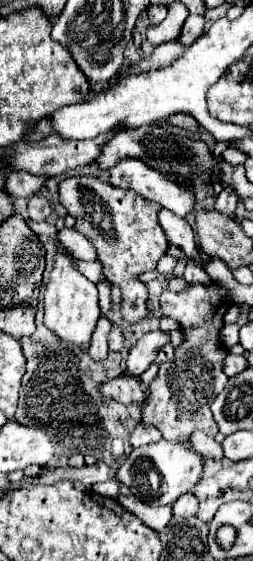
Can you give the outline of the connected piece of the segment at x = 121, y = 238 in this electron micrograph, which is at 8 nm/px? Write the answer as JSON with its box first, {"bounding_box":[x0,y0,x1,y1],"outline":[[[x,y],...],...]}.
{"bounding_box":[59,176,169,324],"outline":[[[71,176],[67,180],[63,180],[59,184],[59,196],[61,196],[61,204],[67,208],[67,212],[71,216],[75,216],[75,230],[81,232],[97,250],[97,260],[101,262],[103,266],[103,274],[109,278],[111,284],[119,284],[121,288],[121,316],[135,324],[135,322],[141,322],[145,320],[149,312],[149,306],[147,306],[147,286],[137,278],[141,276],[147,268],[155,268],[159,258],[167,252],[169,248],[169,242],[167,242],[167,236],[159,224],[159,210],[161,206],[139,196],[137,192],[131,192],[131,190],[121,190],[121,188],[115,188],[107,182],[101,182],[97,176]]]}

